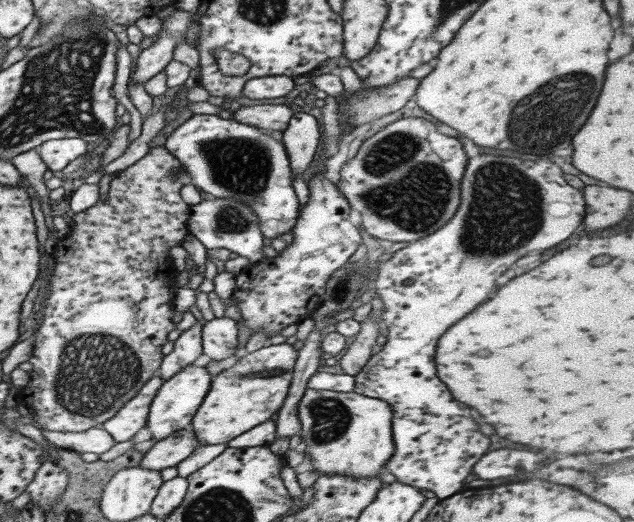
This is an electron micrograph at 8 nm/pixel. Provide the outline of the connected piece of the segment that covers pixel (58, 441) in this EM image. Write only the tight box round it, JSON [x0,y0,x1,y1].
[41,427,116,454]

